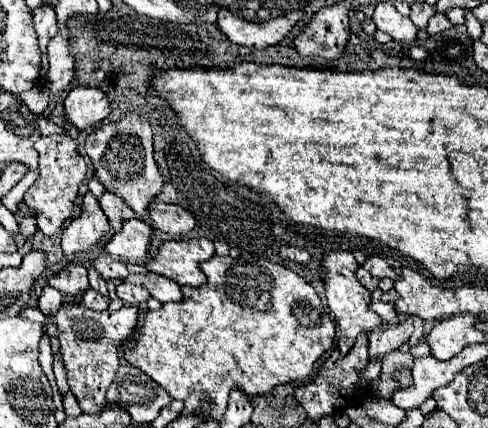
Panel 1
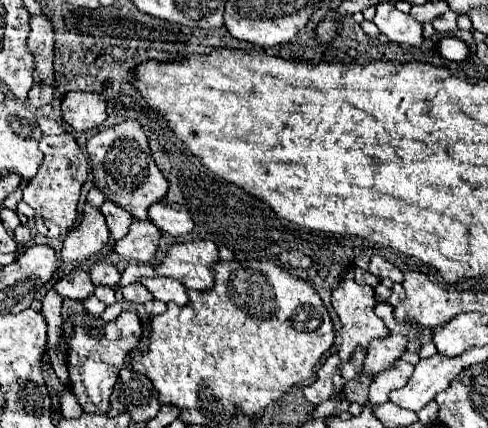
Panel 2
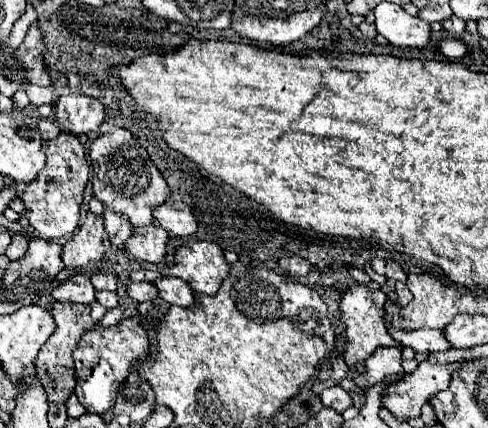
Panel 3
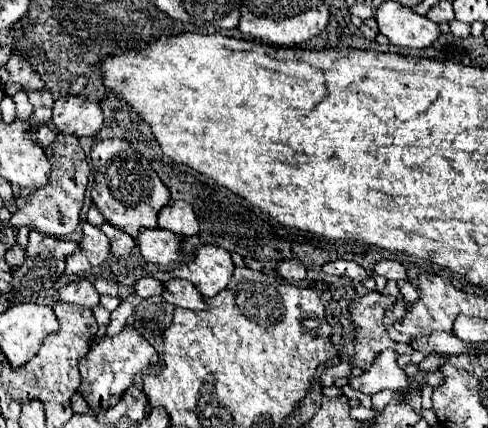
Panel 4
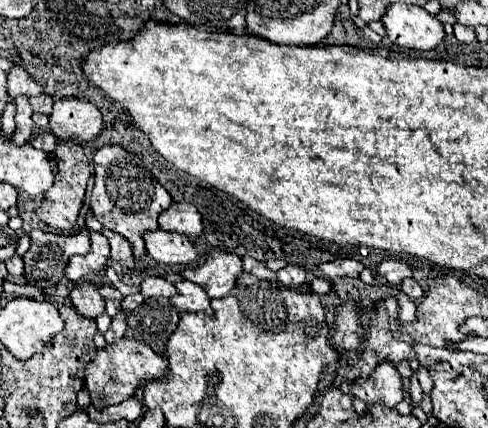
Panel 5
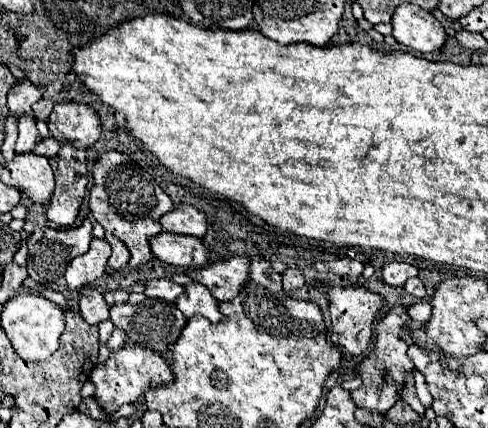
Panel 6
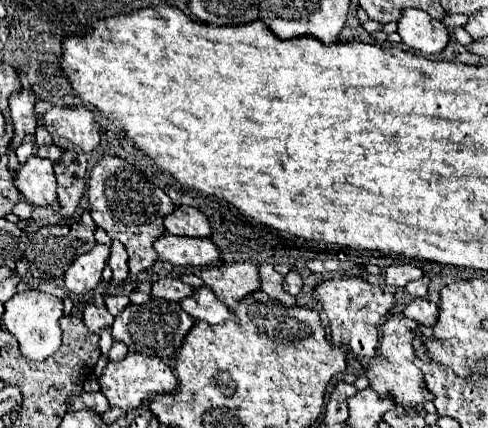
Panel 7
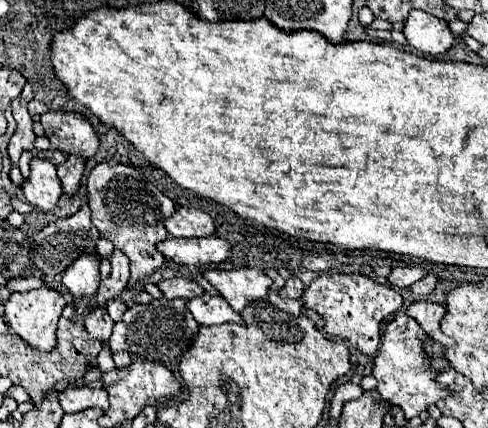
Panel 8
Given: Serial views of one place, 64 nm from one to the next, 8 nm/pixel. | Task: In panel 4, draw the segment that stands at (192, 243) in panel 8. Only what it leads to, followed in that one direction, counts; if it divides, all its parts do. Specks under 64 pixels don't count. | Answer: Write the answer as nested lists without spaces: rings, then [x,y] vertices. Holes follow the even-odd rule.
[[[142,228],[136,238],[138,254],[154,264],[172,264],[180,260],[180,236],[162,228]]]

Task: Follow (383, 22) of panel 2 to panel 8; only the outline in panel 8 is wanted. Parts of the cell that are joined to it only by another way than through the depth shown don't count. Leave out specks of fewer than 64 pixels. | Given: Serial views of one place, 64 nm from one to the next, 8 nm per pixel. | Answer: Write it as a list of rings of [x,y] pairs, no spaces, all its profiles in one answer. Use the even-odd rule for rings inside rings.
[[[412,10],[404,20],[402,32],[408,44],[426,56],[444,54],[454,44],[454,36],[448,28],[448,22],[438,20],[424,10]]]

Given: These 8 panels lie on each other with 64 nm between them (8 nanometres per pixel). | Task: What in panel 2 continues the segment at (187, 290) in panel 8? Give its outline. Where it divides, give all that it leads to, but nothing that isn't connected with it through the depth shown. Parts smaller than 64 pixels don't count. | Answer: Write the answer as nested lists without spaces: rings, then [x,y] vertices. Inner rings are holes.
[[[126,284],[120,288],[120,292],[128,302],[134,302],[134,304],[144,304],[144,302],[152,300],[152,294],[142,284]]]

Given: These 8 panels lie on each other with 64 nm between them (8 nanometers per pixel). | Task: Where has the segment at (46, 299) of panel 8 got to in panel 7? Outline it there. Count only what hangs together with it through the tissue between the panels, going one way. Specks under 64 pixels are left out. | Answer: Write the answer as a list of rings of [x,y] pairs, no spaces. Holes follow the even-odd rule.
[[[26,290],[14,294],[6,304],[4,304],[4,314],[2,314],[2,326],[18,340],[22,356],[28,360],[46,360],[52,356],[60,344],[62,344],[62,330],[60,330],[60,318],[64,316],[62,312],[62,300],[44,294],[40,290]]]

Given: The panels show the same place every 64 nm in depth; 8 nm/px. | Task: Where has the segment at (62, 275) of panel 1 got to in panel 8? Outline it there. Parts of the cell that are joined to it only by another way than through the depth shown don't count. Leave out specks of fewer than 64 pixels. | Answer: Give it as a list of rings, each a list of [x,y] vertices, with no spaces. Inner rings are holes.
[[[90,310],[86,314],[84,322],[86,322],[86,330],[92,338],[96,338],[96,340],[108,340],[110,338],[114,320],[108,316],[106,310]]]

